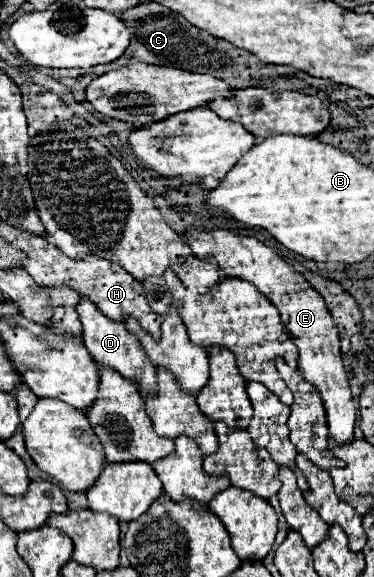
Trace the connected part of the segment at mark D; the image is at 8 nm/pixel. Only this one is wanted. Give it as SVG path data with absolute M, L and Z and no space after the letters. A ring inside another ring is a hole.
M84 295L80 297L76 311L78 311L82 327L84 327L82 339L98 365L108 365L108 367L116 369L122 377L136 381L140 385L142 393L148 393L152 387L156 387L156 367L152 365L152 361L148 361L148 355L144 353L140 341L136 341L136 335L132 335L124 327L122 321L112 321L112 319L104 317L100 313L100 309L96 309L96 305L92 301L88 301L88 297L84 297Z

